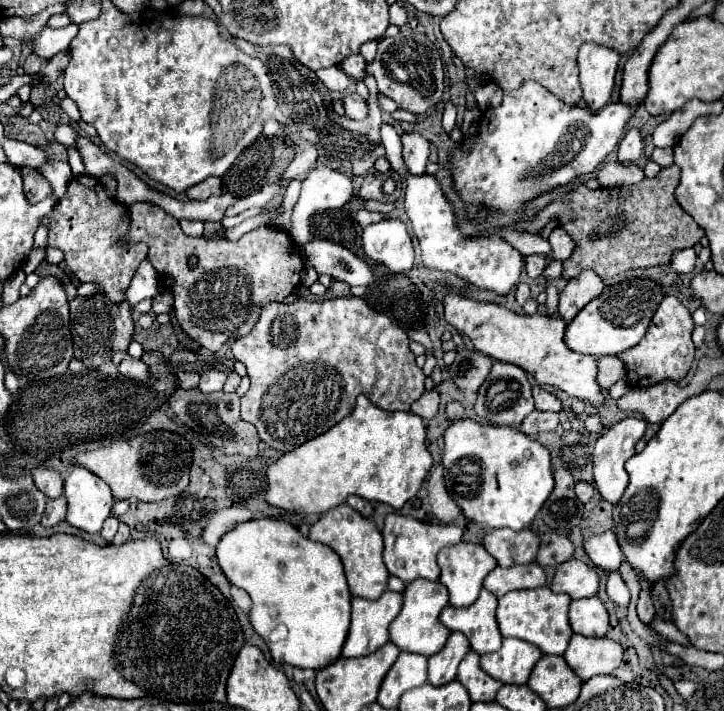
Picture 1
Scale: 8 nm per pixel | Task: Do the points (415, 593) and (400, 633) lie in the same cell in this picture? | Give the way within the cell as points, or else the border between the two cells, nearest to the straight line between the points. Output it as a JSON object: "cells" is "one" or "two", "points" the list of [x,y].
{"cells":"one","points":[[408,633]]}

